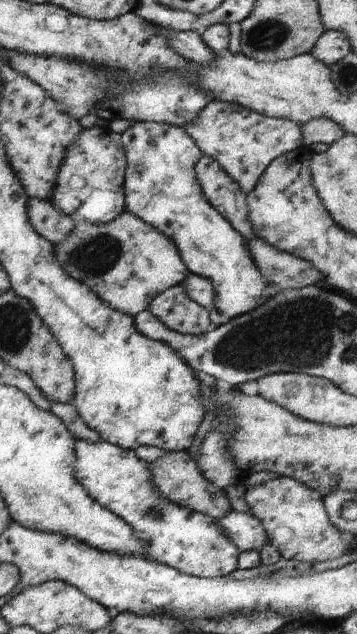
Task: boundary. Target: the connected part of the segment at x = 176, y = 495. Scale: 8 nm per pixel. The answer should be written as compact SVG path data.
M168 451L163 458L149 464L149 472L157 492L175 504L191 508L193 512L207 514L215 519L223 518L233 510L226 491L217 488L203 476L200 468L197 467L197 462L188 451Z

